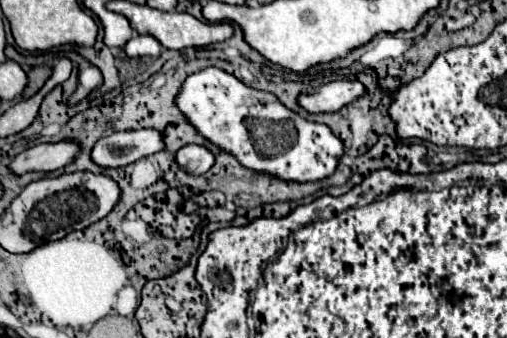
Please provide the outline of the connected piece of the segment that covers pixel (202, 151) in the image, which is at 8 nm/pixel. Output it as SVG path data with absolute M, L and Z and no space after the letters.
M185 145L175 153L175 159L187 173L193 175L207 173L215 163L215 155L203 145Z

